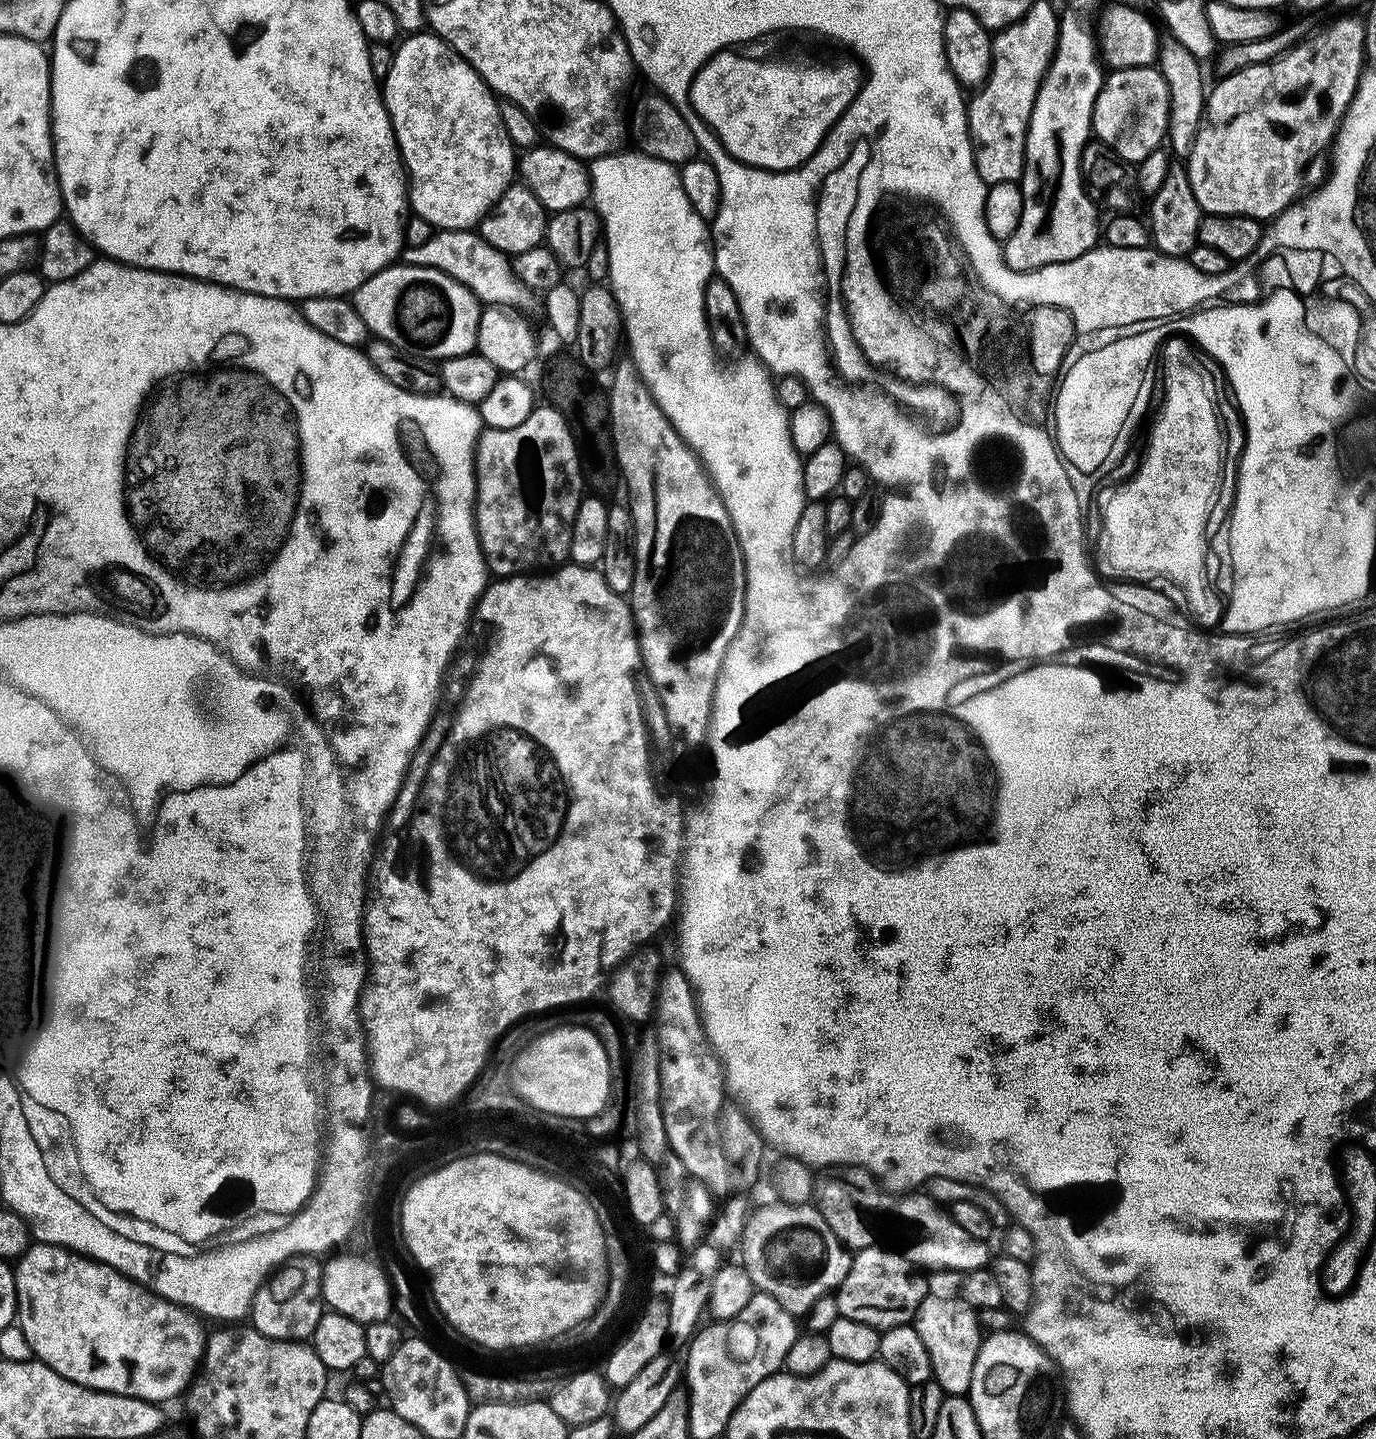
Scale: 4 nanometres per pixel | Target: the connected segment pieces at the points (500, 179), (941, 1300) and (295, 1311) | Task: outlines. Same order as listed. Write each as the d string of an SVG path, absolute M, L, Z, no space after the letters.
M431 31L405 35L399 44L392 54L390 74L382 81L382 91L400 156L404 159L404 171L408 174L411 211L426 218L436 230L475 229L512 185L518 172L518 152L506 134L506 126L502 126L500 100L475 68Z
M929 1294L925 1296L922 1306L918 1306L914 1326L918 1330L918 1338L922 1338L922 1343L926 1345L926 1354L930 1354L932 1379L938 1382L938 1386L942 1386L942 1390L947 1395L965 1395L968 1387L972 1385L974 1362L978 1358L978 1350L982 1339L982 1329L977 1309L971 1308L966 1301L961 1300L959 1295L956 1294L952 1294L952 1296Z
M294 1256L287 1264L280 1265L271 1276L268 1277L263 1288L256 1291L252 1300L252 1311L250 1313L251 1327L257 1328L266 1338L275 1340L299 1340L307 1341L314 1334L320 1317L326 1311L324 1298L320 1294L322 1286L322 1264L316 1256Z

